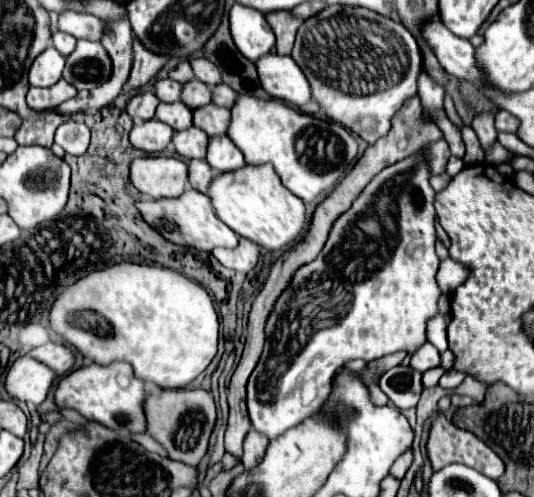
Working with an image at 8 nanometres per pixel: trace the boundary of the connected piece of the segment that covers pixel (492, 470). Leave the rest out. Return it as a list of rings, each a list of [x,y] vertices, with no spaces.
[[[449,396],[442,397],[438,402],[438,408],[440,412],[434,416],[432,420],[432,426],[430,426],[430,434],[428,434],[428,442],[426,442],[426,450],[428,450],[428,458],[432,462],[432,468],[434,470],[440,470],[444,468],[446,464],[452,464],[452,462],[458,462],[458,464],[464,464],[464,466],[470,466],[478,472],[482,472],[484,476],[492,478],[492,480],[498,480],[504,466],[502,466],[502,460],[480,440],[476,438],[472,432],[466,432],[466,430],[460,430],[458,426],[454,426],[452,422],[446,420],[444,411],[451,406],[451,400]]]

